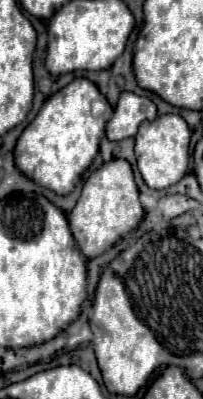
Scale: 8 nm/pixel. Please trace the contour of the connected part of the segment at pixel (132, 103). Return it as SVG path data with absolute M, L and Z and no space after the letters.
M121 92L119 102L111 120L107 122L105 134L109 140L125 140L137 134L137 128L143 120L155 120L157 108L147 96L135 92Z

